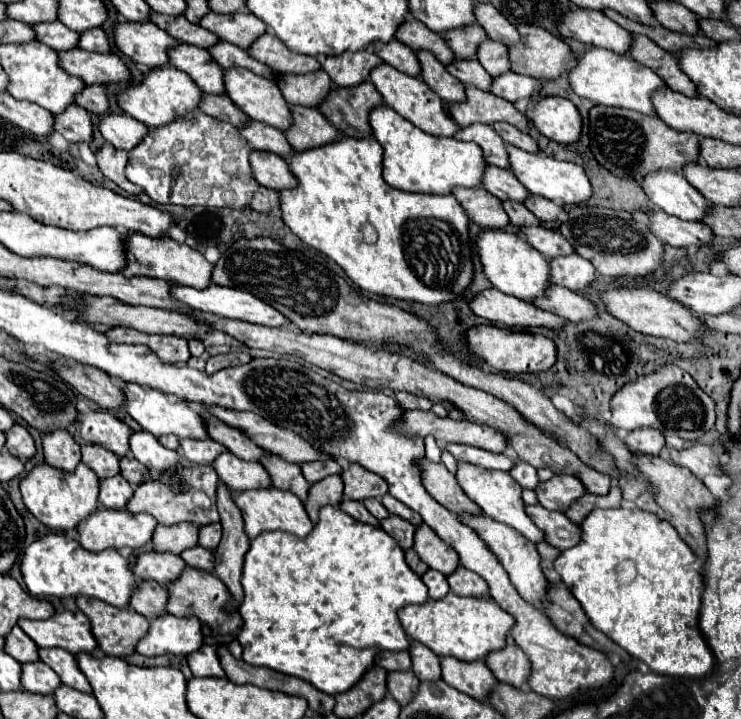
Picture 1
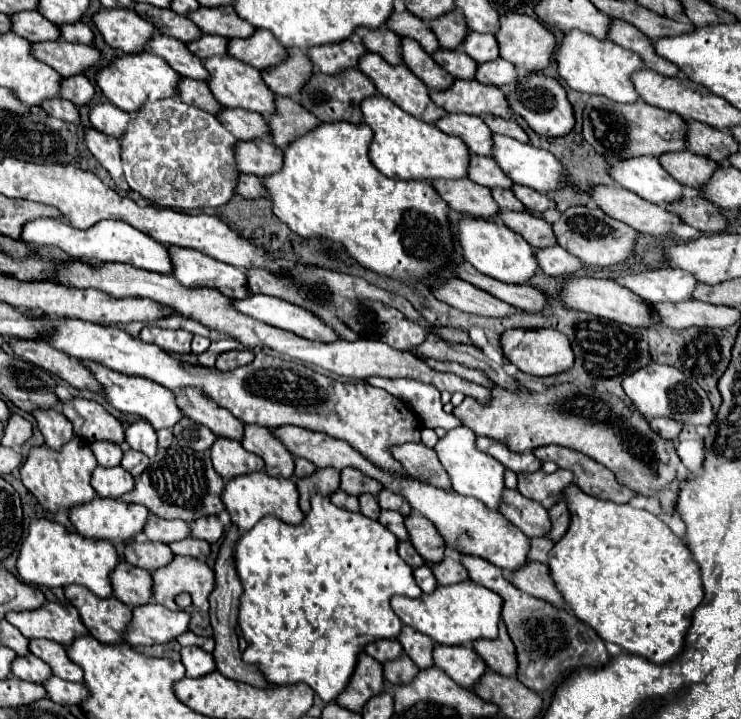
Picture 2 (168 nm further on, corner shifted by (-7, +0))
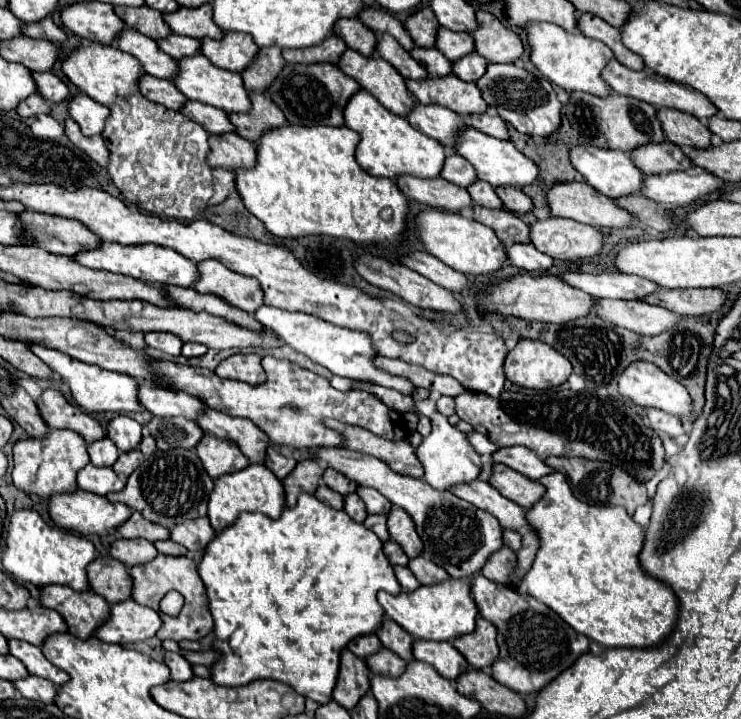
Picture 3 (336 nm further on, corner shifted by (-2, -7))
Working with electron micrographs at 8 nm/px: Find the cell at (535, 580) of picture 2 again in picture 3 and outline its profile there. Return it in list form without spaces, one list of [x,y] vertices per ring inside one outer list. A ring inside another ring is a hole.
[[[505,547],[505,549],[499,549],[485,563],[485,567],[481,569],[481,573],[487,579],[491,579],[491,581],[495,581],[499,585],[513,585],[511,581],[513,581],[513,571],[515,569],[517,569],[517,555],[509,547]]]

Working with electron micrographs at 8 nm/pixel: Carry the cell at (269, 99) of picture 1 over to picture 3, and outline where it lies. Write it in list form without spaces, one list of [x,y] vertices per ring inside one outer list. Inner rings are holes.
[[[195,55],[195,57],[181,59],[179,61],[179,75],[173,83],[177,85],[177,89],[187,99],[193,99],[193,101],[199,101],[199,103],[209,103],[209,105],[213,105],[217,109],[223,109],[227,113],[249,113],[251,111],[249,91],[245,89],[241,75],[215,67],[205,55]]]

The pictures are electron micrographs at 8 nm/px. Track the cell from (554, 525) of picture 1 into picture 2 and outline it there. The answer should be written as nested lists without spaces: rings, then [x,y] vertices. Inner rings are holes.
[[[506,488],[502,494],[502,514],[530,538],[544,536],[550,530],[548,510],[516,490]]]

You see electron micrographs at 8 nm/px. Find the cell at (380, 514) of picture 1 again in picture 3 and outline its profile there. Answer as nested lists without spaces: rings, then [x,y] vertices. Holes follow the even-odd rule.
[[[357,493],[347,495],[345,497],[345,513],[355,521],[355,523],[363,523],[367,517],[367,507],[361,501],[361,497]]]

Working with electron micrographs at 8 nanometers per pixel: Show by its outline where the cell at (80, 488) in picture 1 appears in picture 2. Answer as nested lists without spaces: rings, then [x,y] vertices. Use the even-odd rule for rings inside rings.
[[[72,436],[72,440],[66,442],[60,450],[52,450],[46,444],[30,448],[28,458],[20,468],[20,478],[24,486],[38,498],[44,510],[48,512],[58,512],[58,508],[70,510],[72,506],[90,502],[96,496],[94,488],[90,486],[90,474],[98,466],[98,462],[90,446],[86,444],[88,442],[84,442],[82,438]]]

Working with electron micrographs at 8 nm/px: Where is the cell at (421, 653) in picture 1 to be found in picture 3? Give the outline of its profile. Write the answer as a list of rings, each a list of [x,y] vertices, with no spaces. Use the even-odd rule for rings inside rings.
[[[385,617],[381,629],[377,631],[377,637],[381,639],[383,647],[391,649],[405,661],[413,661],[413,637],[409,633],[405,633],[395,621]]]

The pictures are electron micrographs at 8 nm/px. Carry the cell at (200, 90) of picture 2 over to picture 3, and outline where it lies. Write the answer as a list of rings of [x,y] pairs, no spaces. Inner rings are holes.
[[[145,75],[141,79],[141,95],[145,95],[149,101],[161,103],[173,111],[181,111],[181,105],[185,105],[187,97],[175,89],[173,81],[167,79],[157,79],[157,77],[149,77]]]

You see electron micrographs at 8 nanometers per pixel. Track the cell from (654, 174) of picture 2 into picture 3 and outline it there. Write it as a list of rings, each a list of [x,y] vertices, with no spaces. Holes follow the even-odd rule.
[[[579,145],[571,153],[571,161],[577,167],[577,171],[589,181],[591,187],[601,191],[603,195],[617,199],[617,197],[629,197],[629,195],[639,195],[645,183],[645,173],[637,169],[633,159],[627,153],[621,151],[611,151],[611,149],[597,149],[597,147],[585,147]]]

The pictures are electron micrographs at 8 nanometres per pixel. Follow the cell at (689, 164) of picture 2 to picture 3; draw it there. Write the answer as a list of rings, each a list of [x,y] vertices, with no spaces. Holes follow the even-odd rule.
[[[669,141],[661,145],[643,145],[641,149],[635,149],[631,157],[645,175],[665,175],[673,171],[685,171],[693,165],[691,159],[683,153],[683,149]]]

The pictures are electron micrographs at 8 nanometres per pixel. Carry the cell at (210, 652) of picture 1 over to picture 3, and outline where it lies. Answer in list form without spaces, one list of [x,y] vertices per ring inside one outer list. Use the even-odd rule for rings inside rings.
[[[165,653],[165,665],[171,669],[173,681],[189,681],[193,677],[193,665],[179,653]]]

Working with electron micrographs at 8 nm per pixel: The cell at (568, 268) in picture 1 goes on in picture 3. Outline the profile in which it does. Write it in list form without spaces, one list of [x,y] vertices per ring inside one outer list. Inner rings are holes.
[[[511,245],[507,249],[509,263],[519,267],[521,271],[549,271],[553,267],[553,259],[541,253],[535,245]]]

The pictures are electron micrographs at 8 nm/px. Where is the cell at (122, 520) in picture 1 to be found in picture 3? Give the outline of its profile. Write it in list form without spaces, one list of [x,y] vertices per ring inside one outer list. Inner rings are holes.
[[[77,489],[75,493],[63,493],[63,495],[51,497],[49,515],[51,515],[53,523],[65,531],[71,531],[77,535],[103,537],[103,535],[109,535],[109,531],[123,525],[131,517],[131,509],[127,505],[121,505],[121,503],[111,503],[101,495],[93,495],[93,493],[85,493],[85,491]]]

